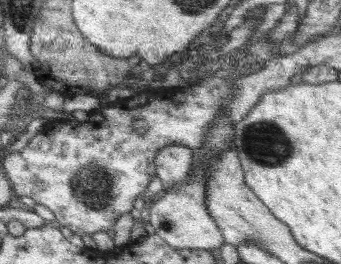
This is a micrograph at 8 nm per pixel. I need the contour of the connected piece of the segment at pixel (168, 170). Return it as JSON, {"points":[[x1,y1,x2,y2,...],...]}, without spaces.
{"points":[[170,144,157,153,158,178,162,181,163,188,186,180,190,170,192,170,191,148,182,144]]}

